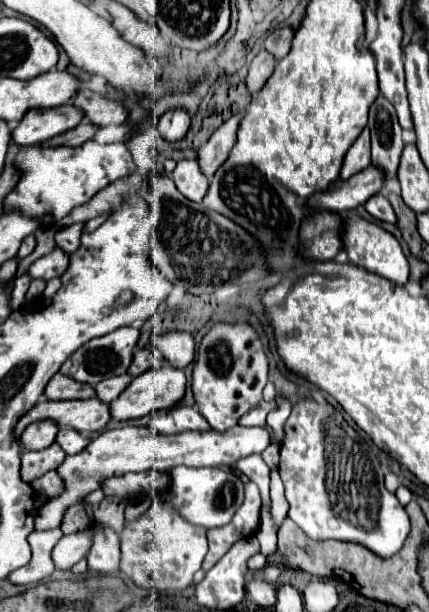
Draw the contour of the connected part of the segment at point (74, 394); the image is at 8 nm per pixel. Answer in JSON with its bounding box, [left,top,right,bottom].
[44,373,96,401]

